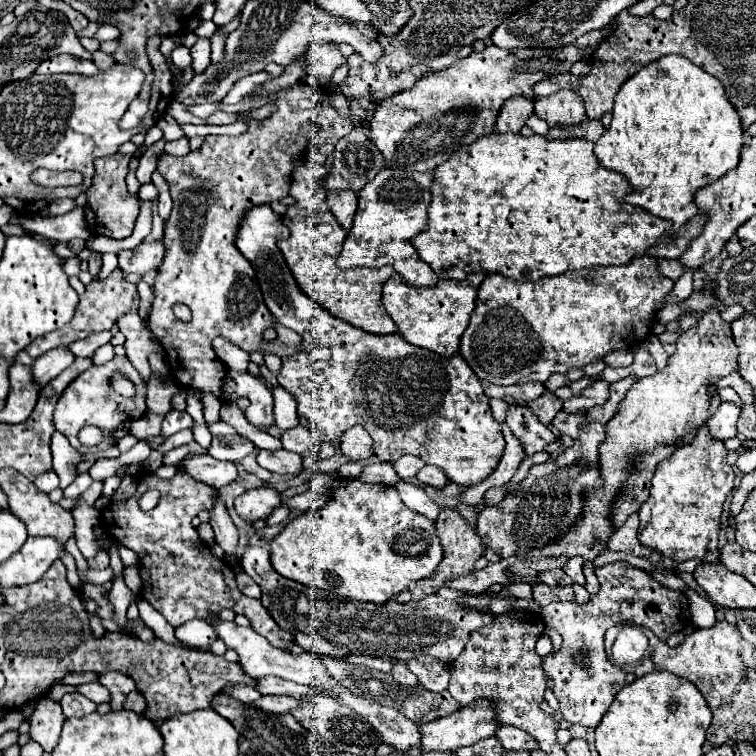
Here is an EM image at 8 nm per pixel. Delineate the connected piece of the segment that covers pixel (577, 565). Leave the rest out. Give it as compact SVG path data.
M574 556L574 558L570 558L568 562L566 562L566 574L574 580L574 582L578 582L578 584L586 584L586 580L584 580L584 572L582 572L582 564L584 564L584 560L582 560L582 556Z

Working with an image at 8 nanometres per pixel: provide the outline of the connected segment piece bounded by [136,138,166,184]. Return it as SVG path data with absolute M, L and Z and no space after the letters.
M158 140L156 144L152 144L140 158L140 164L138 164L138 170L136 170L136 178L140 184L148 184L150 182L150 176L152 172L156 170L156 162L158 162L158 156L164 152L164 144L166 140Z

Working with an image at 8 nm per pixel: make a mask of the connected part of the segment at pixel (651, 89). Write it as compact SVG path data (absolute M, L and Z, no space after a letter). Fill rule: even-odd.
M668 54L646 64L640 72L630 76L630 80L626 80L616 94L612 116L614 118L610 128L594 146L594 154L600 158L604 168L612 168L624 174L632 184L636 192L628 194L626 202L640 206L664 220L672 220L674 230L698 214L698 206L694 204L696 190L738 166L740 150L744 144L740 114L730 104L722 82L698 68L688 58Z

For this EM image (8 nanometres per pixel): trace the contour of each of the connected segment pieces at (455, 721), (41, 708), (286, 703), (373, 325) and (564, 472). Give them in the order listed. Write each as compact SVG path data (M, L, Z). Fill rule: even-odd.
M474 700L468 706L462 706L458 712L442 716L430 724L422 724L420 732L422 732L422 748L424 750L436 750L436 752L444 752L444 750L454 750L460 746L470 746L476 744L478 740L484 740L488 736L494 736L496 730L502 724L496 718L496 702L488 700Z
M42 698L36 702L34 712L30 716L30 736L36 740L46 752L52 752L52 748L60 740L64 714L58 702L50 698Z
M262 696L254 704L258 704L258 708L266 712L290 712L292 708L298 706L298 700L290 696Z
M304 160L296 162L298 170L294 173L294 184L290 188L290 196L294 204L288 206L282 216L284 226L290 230L288 240L280 240L278 248L282 250L286 264L290 266L298 286L310 294L310 298L324 306L334 316L350 322L356 328L362 328L372 334L394 334L398 328L394 320L384 310L382 304L382 286L394 274L392 266L382 268L350 268L342 270L336 266L336 256L340 254L347 232L336 222L334 214L326 202L326 188L316 184L314 180L303 176L307 169Z
M640 344L634 350L634 362L628 368L606 368L598 376L600 380L612 382L610 398L606 400L606 404L596 406L594 410L588 412L586 422L580 428L580 434L574 440L574 444L570 448L566 448L560 456L556 456L544 464L532 466L530 474L520 482L518 494L516 494L516 490L508 492L500 504L486 506L478 514L476 530L486 548L494 550L500 558L510 558L520 550L538 548L538 546L554 540L554 536L558 536L558 532L562 532L562 528L570 528L570 524L574 524L574 520L578 518L578 512L582 512L582 488L596 488L598 484L602 484L598 480L598 444L604 440L606 422L614 416L614 412L616 412L622 396L628 392L628 388L638 378L650 376L650 374L656 374L656 364L654 364L650 352L644 348L644 344Z

